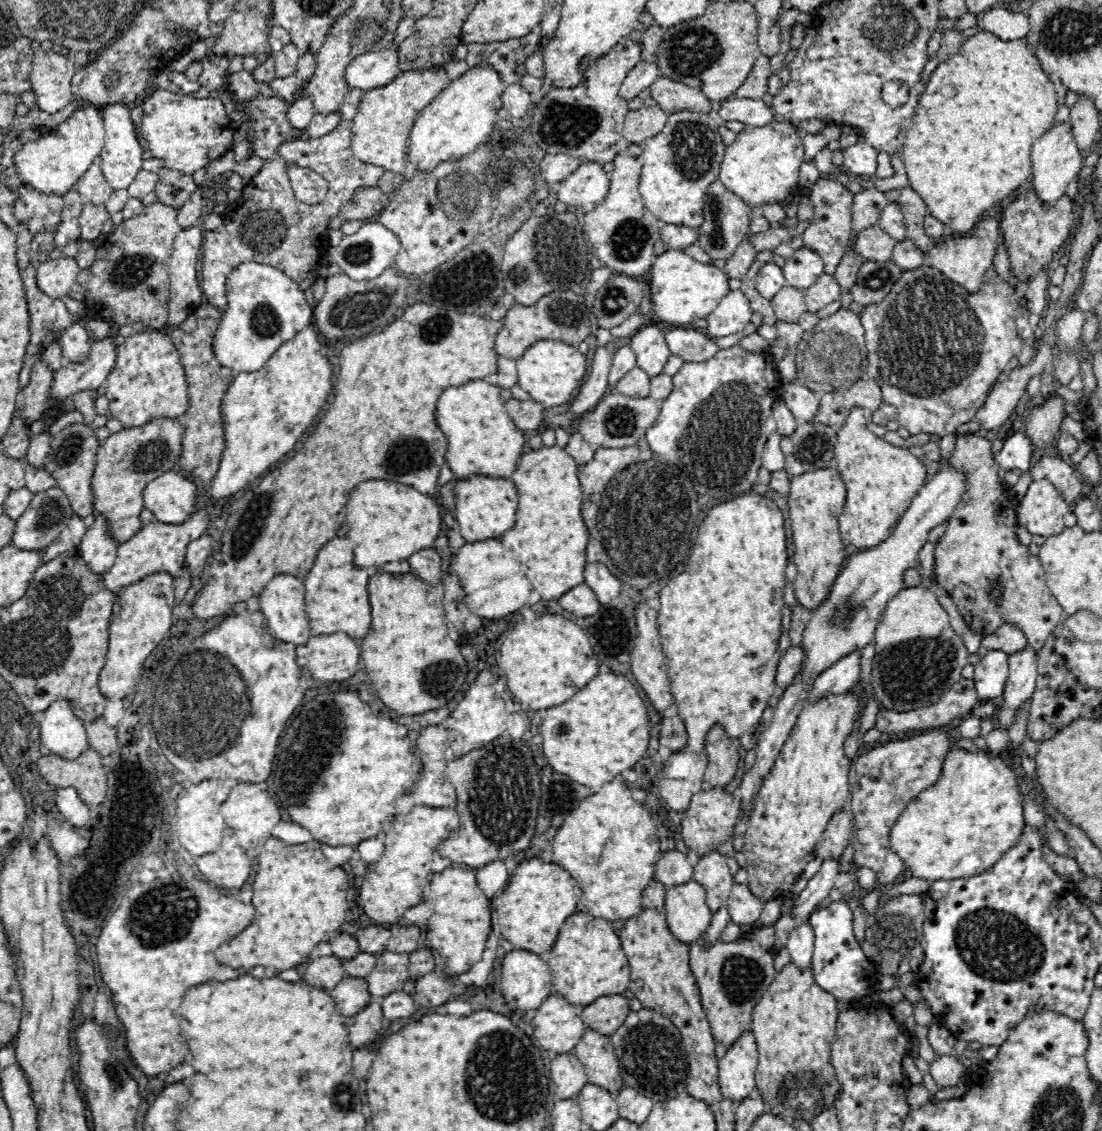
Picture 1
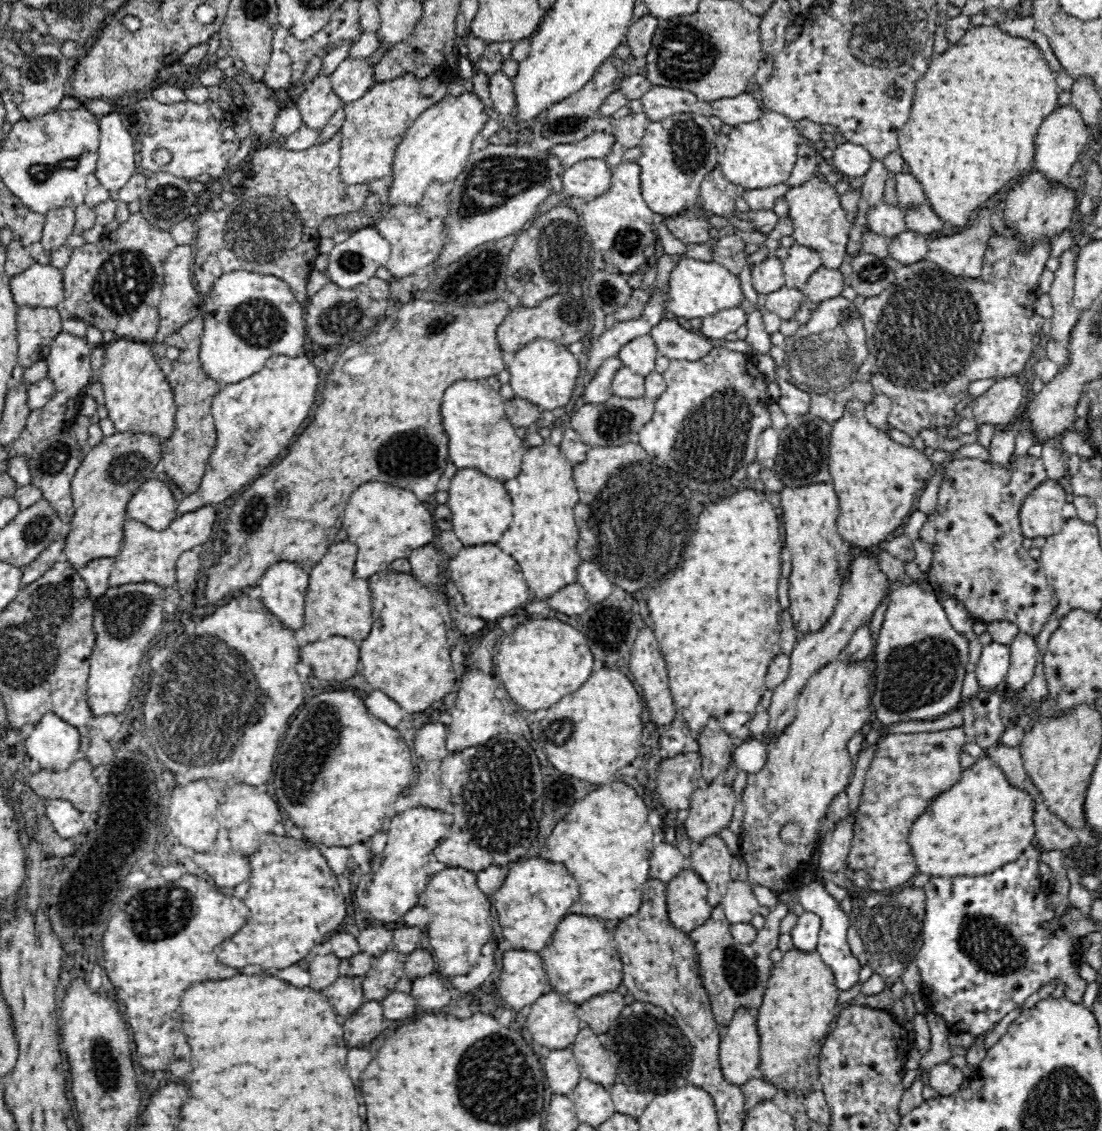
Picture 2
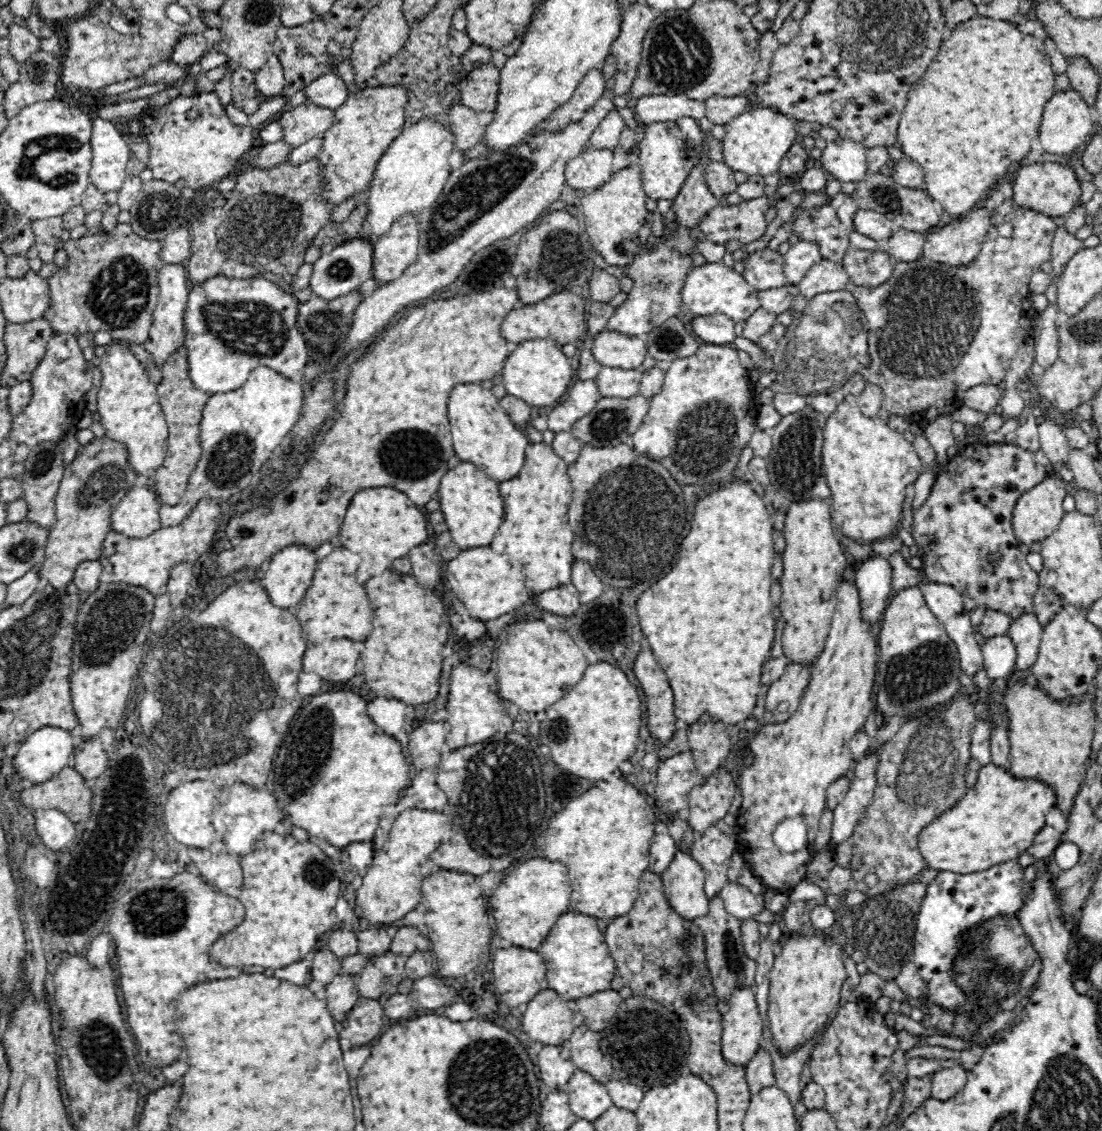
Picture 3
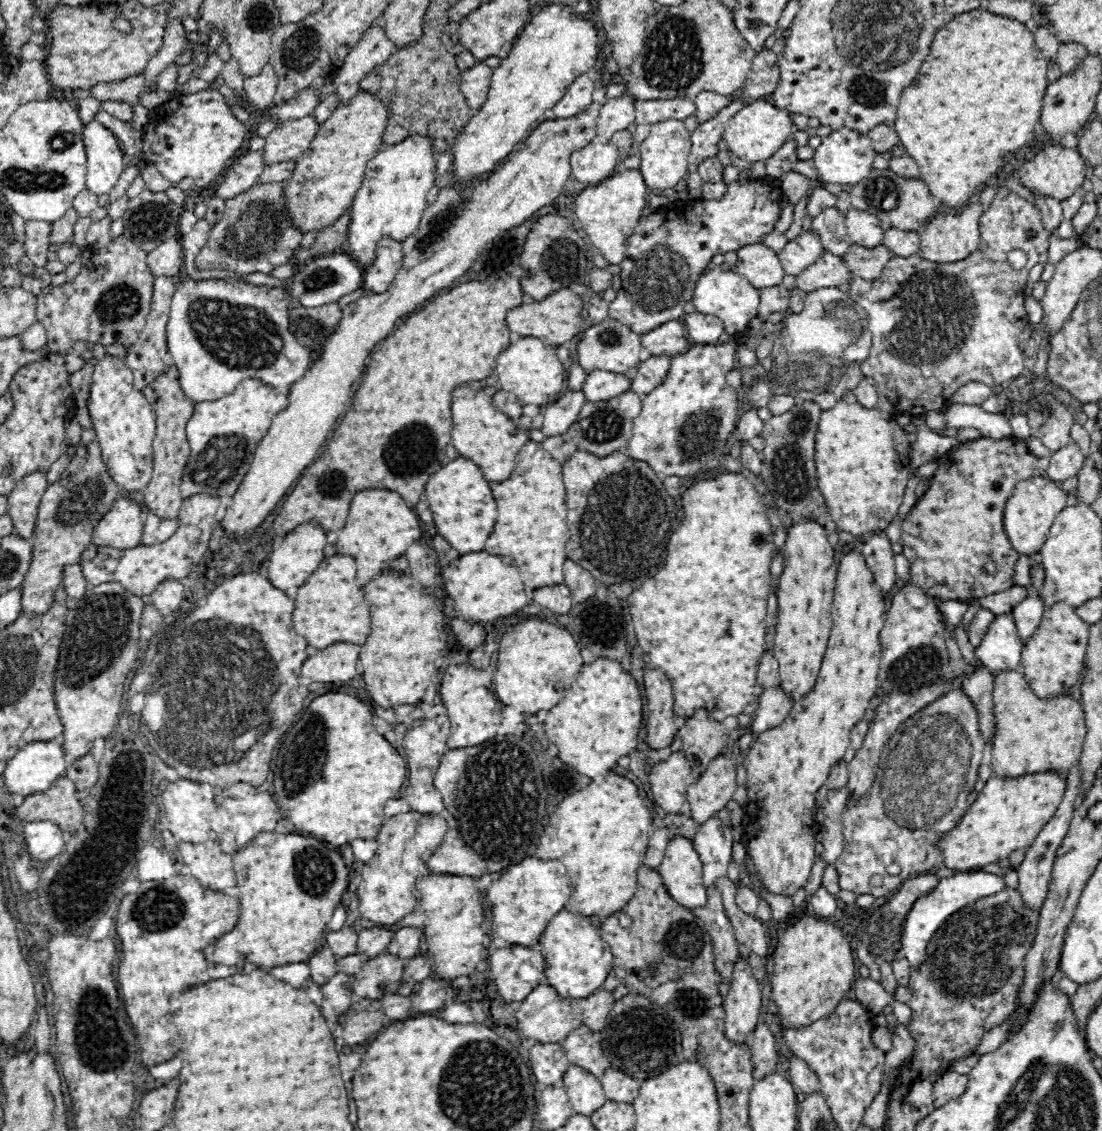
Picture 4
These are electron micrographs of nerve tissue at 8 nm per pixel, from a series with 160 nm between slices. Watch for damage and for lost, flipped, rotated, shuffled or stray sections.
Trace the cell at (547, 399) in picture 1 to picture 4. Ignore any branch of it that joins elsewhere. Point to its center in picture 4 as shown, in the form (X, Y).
(530, 369)

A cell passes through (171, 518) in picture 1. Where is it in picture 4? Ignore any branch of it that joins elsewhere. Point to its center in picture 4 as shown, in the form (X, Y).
(121, 527)

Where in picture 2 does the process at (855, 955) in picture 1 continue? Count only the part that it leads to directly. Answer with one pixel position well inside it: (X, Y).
(832, 943)

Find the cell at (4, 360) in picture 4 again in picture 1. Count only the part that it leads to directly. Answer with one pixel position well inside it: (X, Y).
(48, 317)

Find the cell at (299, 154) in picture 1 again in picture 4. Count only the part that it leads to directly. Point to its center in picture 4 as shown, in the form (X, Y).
(254, 236)

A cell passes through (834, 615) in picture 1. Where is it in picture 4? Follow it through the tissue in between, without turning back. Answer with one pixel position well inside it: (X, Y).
(775, 704)

